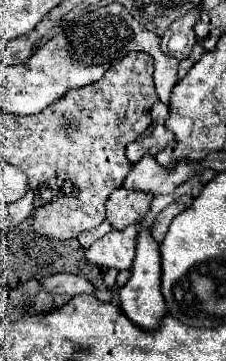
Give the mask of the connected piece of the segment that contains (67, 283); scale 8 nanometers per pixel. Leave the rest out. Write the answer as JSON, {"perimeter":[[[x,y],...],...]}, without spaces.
{"perimeter":[[[54,274],[50,278],[44,278],[42,284],[52,294],[68,294],[68,296],[94,294],[94,286],[86,278],[74,274]]]}

